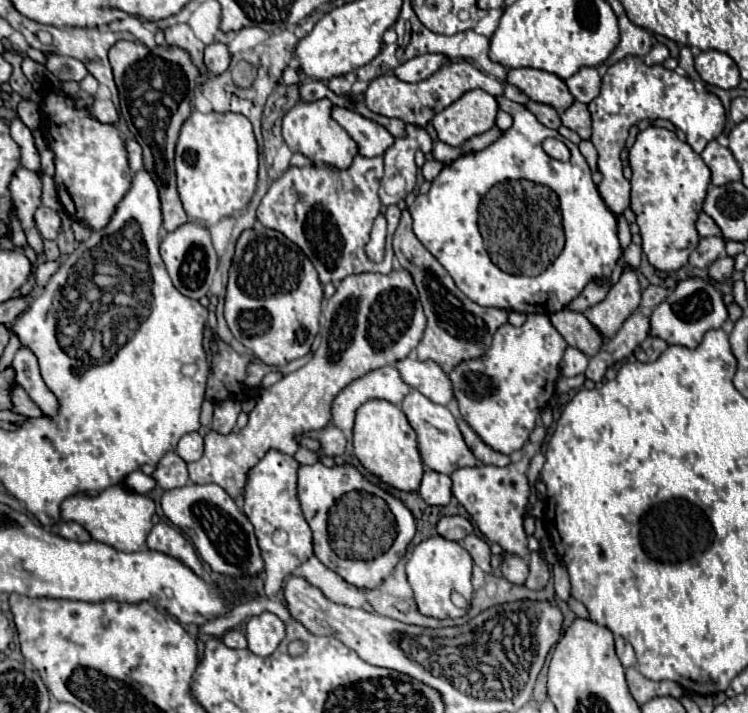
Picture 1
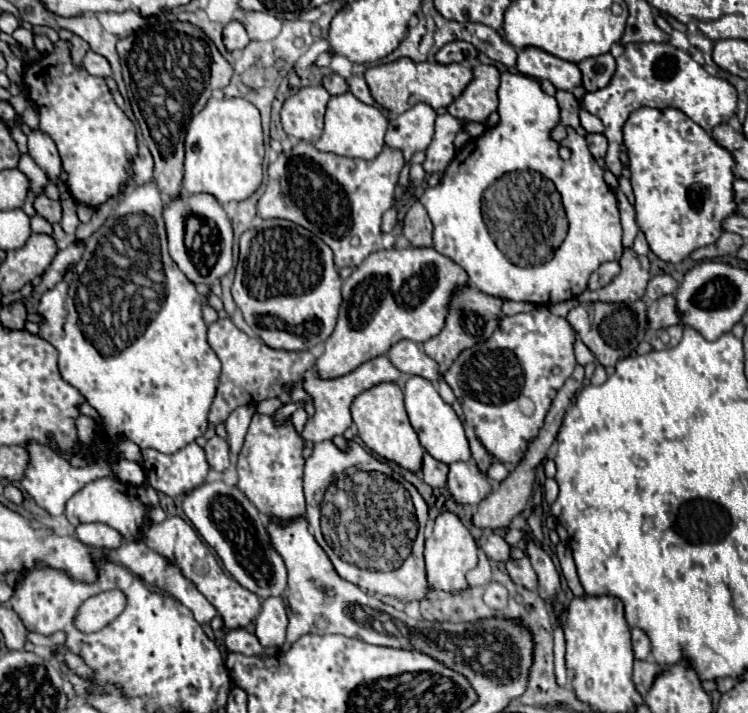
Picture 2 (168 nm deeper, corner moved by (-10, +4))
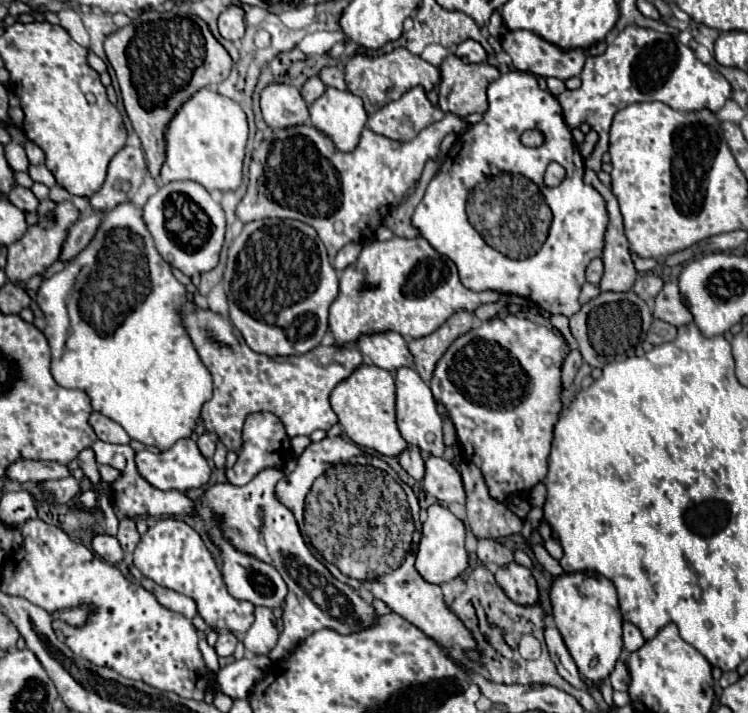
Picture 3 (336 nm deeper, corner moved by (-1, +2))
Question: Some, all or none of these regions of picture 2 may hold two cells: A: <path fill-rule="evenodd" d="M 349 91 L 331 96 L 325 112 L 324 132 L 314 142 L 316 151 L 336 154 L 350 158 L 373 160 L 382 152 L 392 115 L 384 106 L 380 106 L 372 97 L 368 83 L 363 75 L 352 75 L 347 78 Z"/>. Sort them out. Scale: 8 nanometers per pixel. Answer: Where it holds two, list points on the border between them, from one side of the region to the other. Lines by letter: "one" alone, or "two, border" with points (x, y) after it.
A: two, border (348, 91), (367, 105), (375, 107), (388, 119)

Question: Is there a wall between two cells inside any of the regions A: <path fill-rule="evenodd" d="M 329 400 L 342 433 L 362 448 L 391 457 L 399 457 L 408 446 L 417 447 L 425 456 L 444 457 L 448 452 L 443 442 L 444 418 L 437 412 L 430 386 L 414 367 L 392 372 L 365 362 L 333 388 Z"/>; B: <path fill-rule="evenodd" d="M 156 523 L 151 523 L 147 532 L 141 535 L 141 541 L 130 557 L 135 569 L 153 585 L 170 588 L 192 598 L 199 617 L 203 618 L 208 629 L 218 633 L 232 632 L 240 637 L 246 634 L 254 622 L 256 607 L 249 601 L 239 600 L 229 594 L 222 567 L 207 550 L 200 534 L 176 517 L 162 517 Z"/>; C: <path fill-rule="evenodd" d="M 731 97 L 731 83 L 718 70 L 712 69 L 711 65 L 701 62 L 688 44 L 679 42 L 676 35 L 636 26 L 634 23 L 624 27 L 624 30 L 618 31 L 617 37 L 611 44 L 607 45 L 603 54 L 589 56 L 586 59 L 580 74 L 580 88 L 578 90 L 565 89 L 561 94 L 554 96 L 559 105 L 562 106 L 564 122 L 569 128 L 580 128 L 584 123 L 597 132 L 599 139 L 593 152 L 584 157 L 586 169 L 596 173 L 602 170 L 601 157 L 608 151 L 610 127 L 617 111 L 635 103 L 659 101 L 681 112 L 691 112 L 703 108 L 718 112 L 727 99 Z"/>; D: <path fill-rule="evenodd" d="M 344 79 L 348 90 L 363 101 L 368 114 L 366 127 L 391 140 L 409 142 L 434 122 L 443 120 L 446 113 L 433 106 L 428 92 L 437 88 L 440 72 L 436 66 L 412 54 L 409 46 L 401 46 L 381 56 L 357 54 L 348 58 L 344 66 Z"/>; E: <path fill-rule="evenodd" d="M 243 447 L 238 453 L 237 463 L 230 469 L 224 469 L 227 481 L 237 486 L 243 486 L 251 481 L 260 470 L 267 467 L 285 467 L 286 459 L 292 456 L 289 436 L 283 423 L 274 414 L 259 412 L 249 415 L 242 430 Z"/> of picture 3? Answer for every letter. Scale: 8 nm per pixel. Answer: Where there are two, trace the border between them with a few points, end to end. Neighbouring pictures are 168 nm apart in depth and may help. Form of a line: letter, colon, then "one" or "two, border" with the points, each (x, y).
A: two, border (394, 372), (395, 423), (398, 432), (408, 445)
B: one
C: one
D: two, border (426, 93), (419, 84), (415, 85), (368, 114)
E: one

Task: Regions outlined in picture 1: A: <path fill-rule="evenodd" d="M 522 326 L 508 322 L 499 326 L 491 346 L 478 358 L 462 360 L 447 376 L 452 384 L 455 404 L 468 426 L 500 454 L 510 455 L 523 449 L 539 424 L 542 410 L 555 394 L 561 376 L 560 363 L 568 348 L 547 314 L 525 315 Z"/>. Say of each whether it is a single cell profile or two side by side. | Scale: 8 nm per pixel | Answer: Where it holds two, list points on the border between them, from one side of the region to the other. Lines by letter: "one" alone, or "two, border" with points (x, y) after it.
A: one

